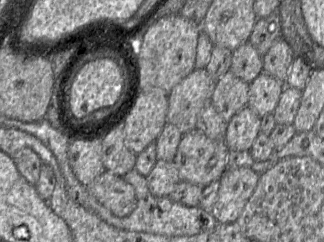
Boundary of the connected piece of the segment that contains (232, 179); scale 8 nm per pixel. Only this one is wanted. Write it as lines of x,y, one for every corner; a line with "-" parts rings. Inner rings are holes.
251,167
227,168
210,213
221,224
234,223
252,196
260,175

